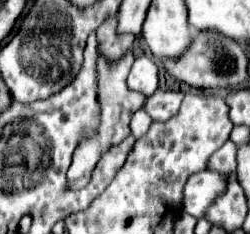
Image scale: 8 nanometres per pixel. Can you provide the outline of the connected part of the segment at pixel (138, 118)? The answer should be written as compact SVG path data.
M143 109L135 111L133 117L131 117L131 135L133 135L135 139L143 137L143 135L149 131L151 123L153 123L153 119L149 119L149 115L145 115Z

